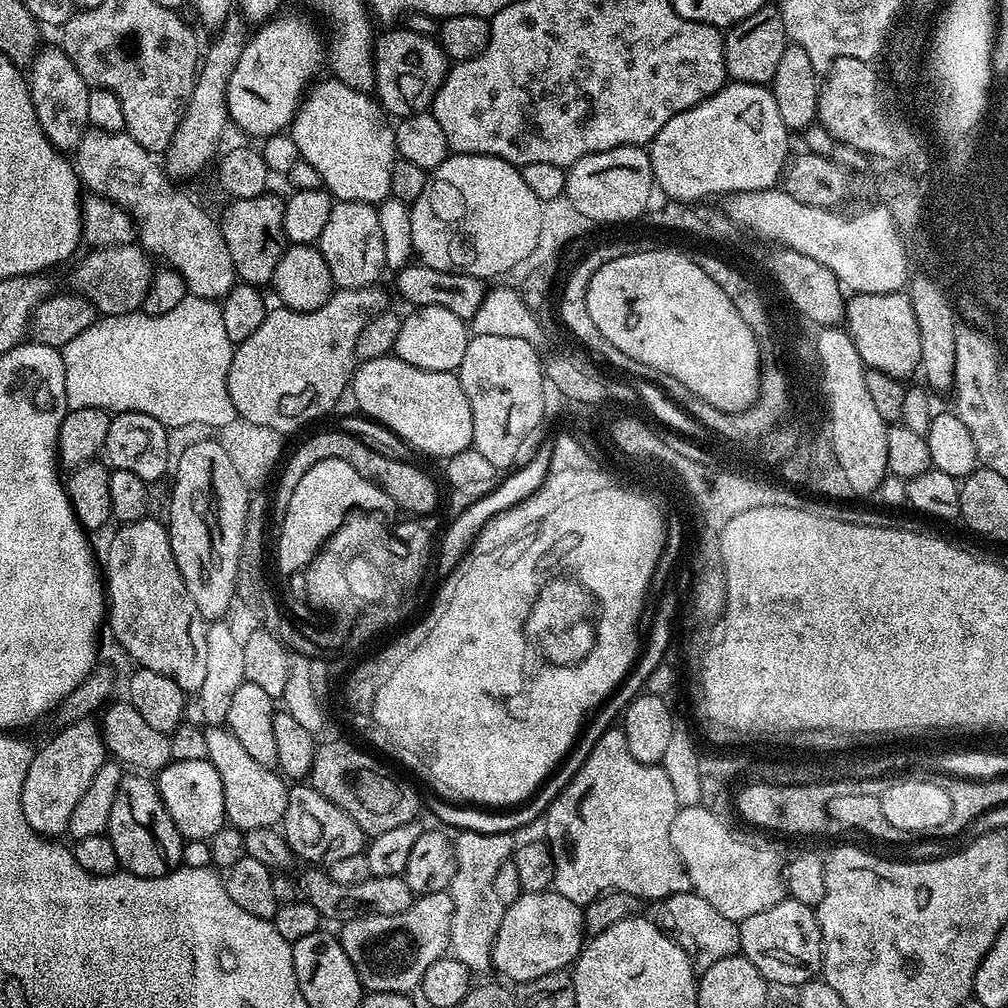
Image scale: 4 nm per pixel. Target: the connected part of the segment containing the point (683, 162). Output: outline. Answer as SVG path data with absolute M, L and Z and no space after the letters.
M725 83L724 87L719 88L707 100L694 105L690 110L674 114L674 118L670 118L670 122L666 122L666 126L662 126L662 130L658 130L658 134L647 149L648 157L652 163L652 178L655 187L661 193L670 197L681 197L685 202L699 202L698 200L702 199L703 196L714 196L718 192L720 192L719 194L753 192L754 190L766 190L767 188L777 187L778 181L781 179L786 167L786 161L790 156L790 151L788 152L788 136L790 136L790 129L782 122L782 114L778 114L778 102L774 102L771 91L765 85Z

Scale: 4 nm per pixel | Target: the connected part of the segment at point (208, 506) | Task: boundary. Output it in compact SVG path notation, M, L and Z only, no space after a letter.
M196 440L180 457L175 457L174 472L176 481L172 484L172 501L168 504L168 541L174 554L174 562L182 574L182 582L186 582L186 590L198 606L205 621L216 622L228 607L234 604L236 596L236 575L238 574L238 558L243 546L244 527L250 507L248 501L249 485L245 484L231 461L230 454L223 448L221 441Z

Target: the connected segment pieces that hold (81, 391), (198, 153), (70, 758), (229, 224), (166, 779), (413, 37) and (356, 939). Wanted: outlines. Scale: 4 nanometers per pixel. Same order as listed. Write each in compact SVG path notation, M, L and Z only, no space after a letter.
M191 294L184 296L174 309L162 315L148 315L143 310L122 315L99 317L61 349L66 374L69 411L106 409L111 413L149 414L172 430L192 423L208 424L221 430L239 419L230 399L228 374L234 354L223 325L220 304Z
M239 15L229 16L228 21L218 30L216 41L213 42L202 56L196 74L196 85L184 108L184 116L180 119L178 130L174 130L174 138L167 152L163 153L162 164L167 175L173 181L188 180L196 176L217 155L216 147L224 136L224 127L229 127L228 87L230 74L234 74L234 66L238 66L238 58L242 58L244 45L248 43L249 33L244 33L245 21Z
M89 718L63 725L60 733L32 757L26 782L22 782L22 814L26 814L26 822L40 836L60 838L67 833L78 798L86 794L86 786L94 782L94 774L106 762L104 734L101 725L94 721Z
M265 194L254 198L233 199L232 205L219 217L220 233L230 250L237 277L245 284L264 286L271 281L274 270L286 247L284 234L284 200Z
M208 759L198 762L173 760L158 774L158 787L174 826L185 840L209 841L220 828L225 827L222 778L218 778L218 770L214 770Z
M404 26L399 28L397 32L386 33L381 40L379 37L374 44L376 61L374 92L380 107L392 118L403 118L429 111L436 91L442 86L450 67L439 43L433 37L412 33Z
M451 891L416 896L410 910L402 914L365 914L343 921L338 935L346 958L356 968L361 989L374 992L412 994L419 989L422 974L449 951L450 918L454 914Z

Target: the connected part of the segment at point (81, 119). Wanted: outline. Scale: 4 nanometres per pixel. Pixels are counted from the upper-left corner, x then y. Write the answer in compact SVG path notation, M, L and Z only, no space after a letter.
M54 46L37 51L28 68L28 81L32 105L35 106L43 132L56 148L68 152L75 149L77 142L87 131L87 99L91 89L78 72L76 64L65 54L63 47Z

